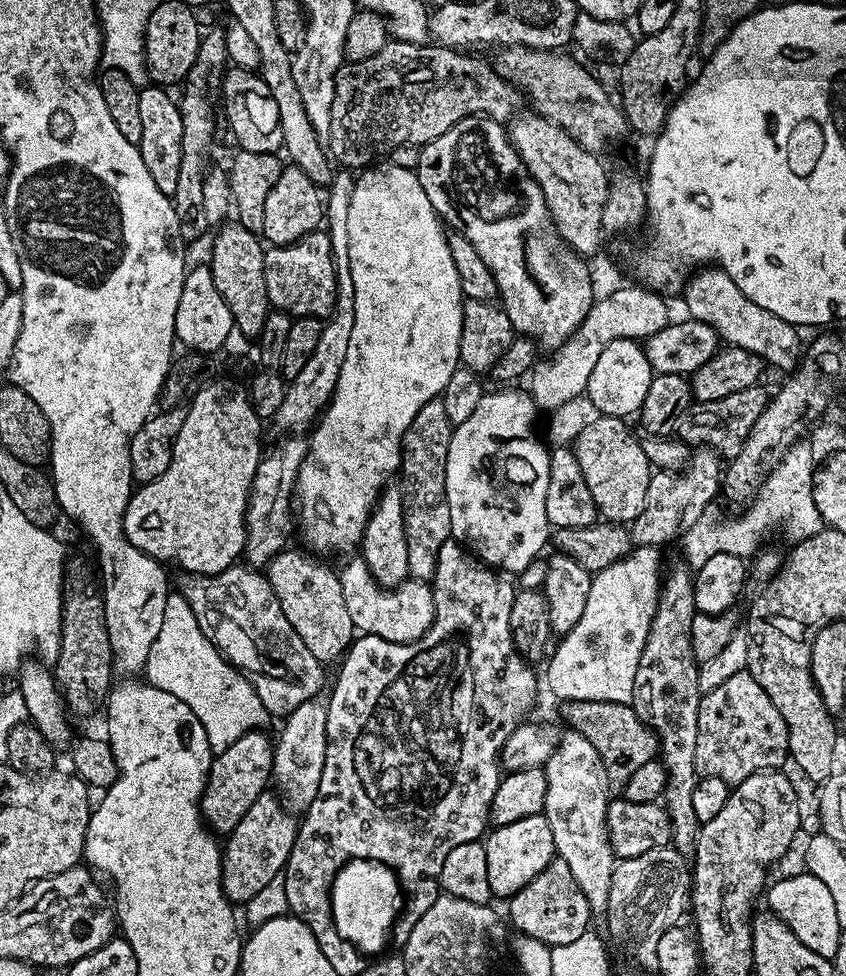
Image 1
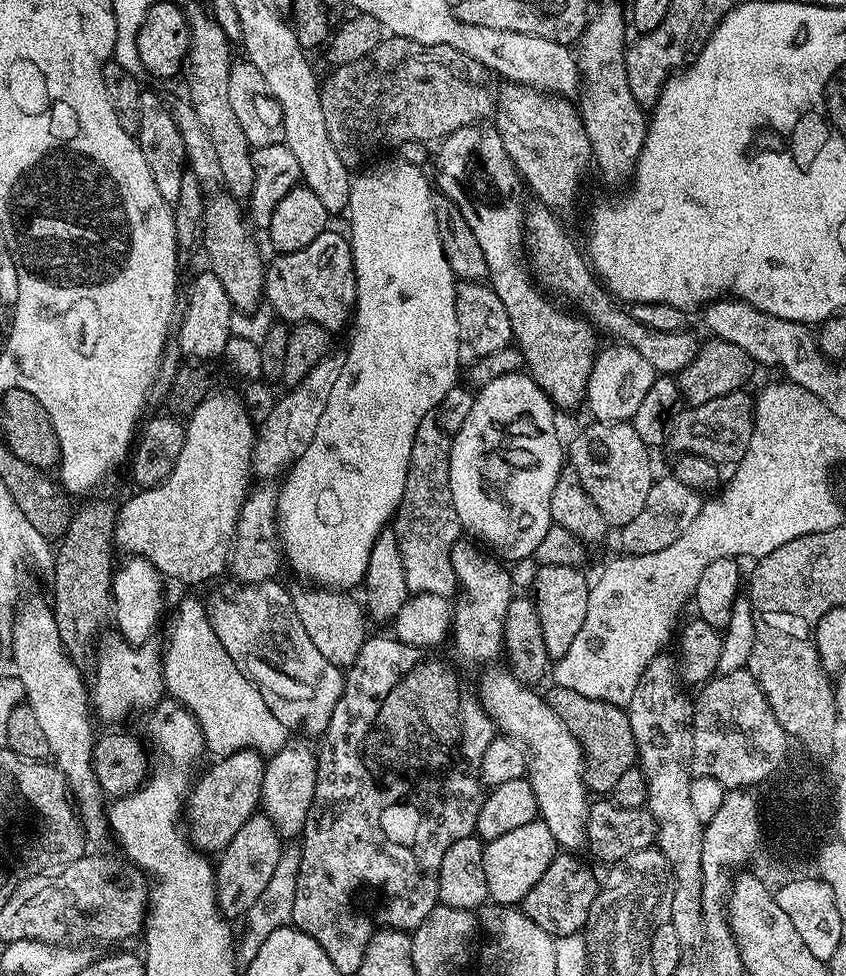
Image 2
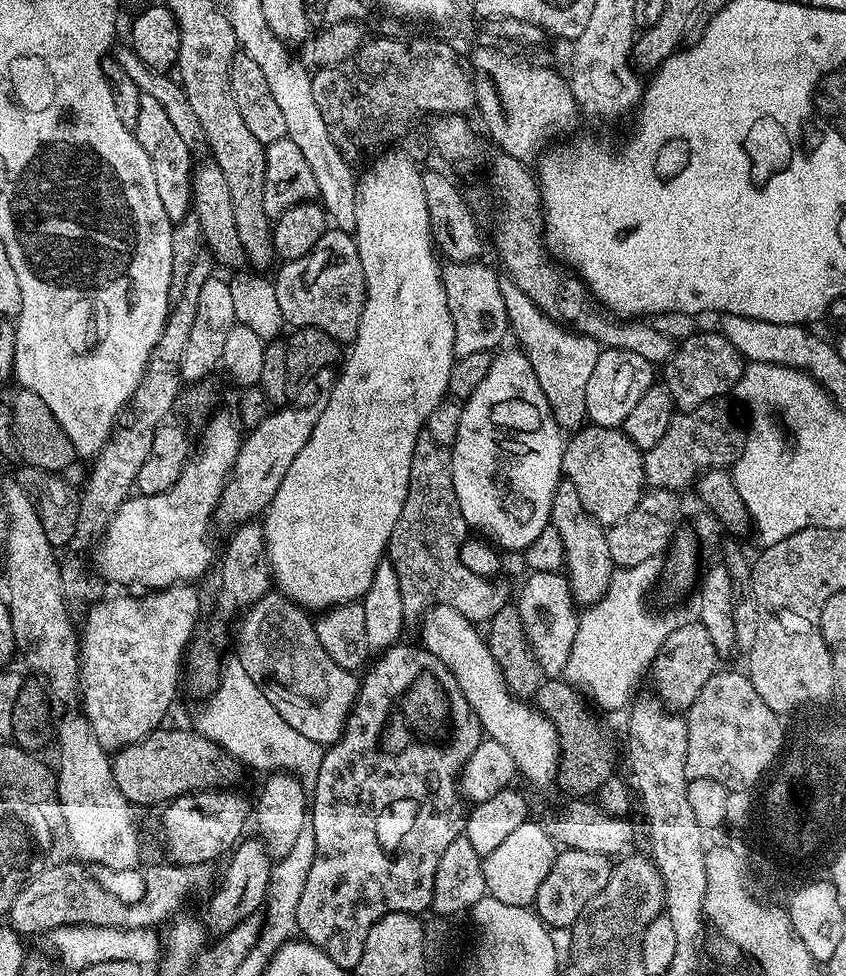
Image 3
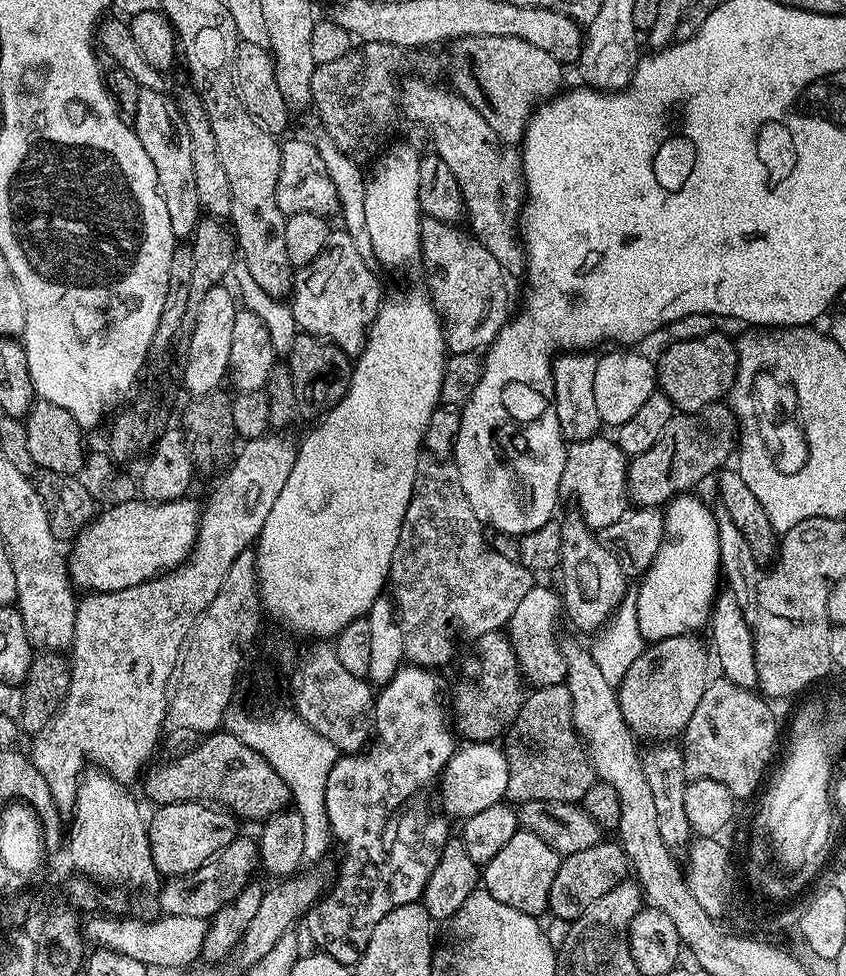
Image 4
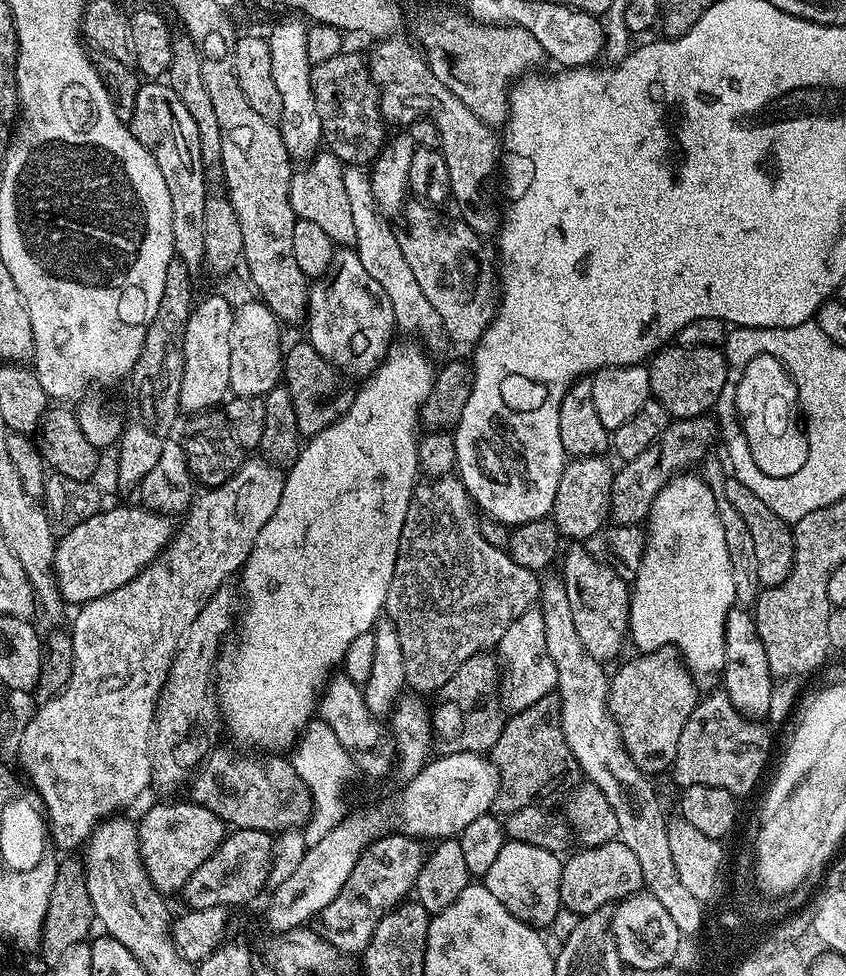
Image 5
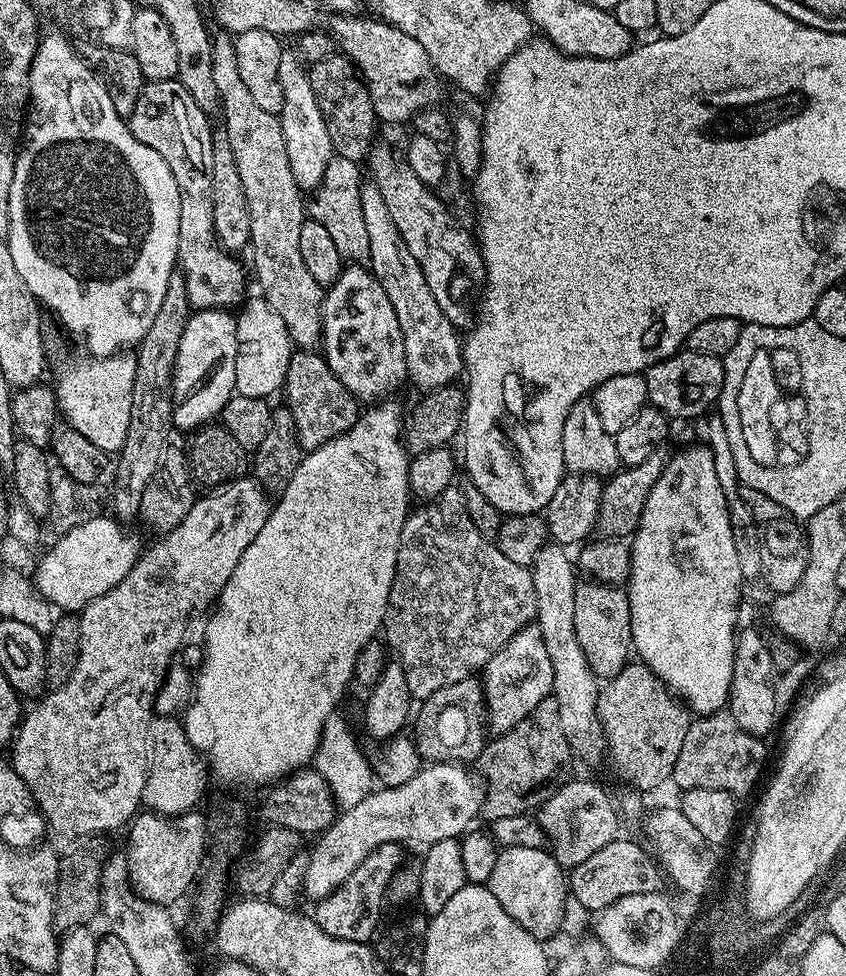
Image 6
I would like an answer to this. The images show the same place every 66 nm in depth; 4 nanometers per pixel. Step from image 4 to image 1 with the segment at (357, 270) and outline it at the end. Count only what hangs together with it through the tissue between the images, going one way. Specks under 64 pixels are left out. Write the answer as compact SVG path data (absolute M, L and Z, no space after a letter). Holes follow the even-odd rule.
M317 230L306 234L293 244L269 247L264 254L266 262L266 294L273 309L288 313L293 318L315 316L327 318L336 310L336 263L332 257L332 243L327 231Z

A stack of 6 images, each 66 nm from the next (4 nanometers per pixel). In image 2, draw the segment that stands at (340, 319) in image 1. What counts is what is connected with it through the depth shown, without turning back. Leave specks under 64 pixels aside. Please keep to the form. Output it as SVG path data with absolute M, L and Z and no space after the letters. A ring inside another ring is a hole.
M333 351L327 356L323 356L318 363L299 380L297 384L291 385L287 389L288 393L281 395L277 399L274 410L270 410L270 415L255 429L255 440L252 445L252 459L257 473L261 472L264 478L272 478L275 472L283 473L289 466L295 464L296 459L304 453L304 448L314 438L314 430L318 430L318 422L322 422L322 410L326 410L326 402L334 391L334 382L338 382L338 374L342 374L344 365L344 352Z

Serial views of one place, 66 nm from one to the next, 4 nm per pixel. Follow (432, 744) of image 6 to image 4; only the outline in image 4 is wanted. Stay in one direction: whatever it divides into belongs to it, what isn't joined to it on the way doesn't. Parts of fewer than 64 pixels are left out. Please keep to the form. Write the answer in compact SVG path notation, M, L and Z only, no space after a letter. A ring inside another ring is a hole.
M503 631L482 634L478 638L478 644L480 644L480 661L476 664L476 672L480 676L466 681L457 690L456 708L454 704L454 728L465 741L487 744L497 739L495 736L503 730L506 720L511 721L524 704L526 680L520 671L520 663L512 649L512 641L506 638Z

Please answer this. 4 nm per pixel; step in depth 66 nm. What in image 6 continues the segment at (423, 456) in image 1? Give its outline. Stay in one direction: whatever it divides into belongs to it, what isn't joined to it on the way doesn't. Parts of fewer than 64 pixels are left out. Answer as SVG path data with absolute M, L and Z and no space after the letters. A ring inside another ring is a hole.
M459 487L447 488L433 500L416 507L409 511L402 526L382 636L406 674L410 694L421 701L434 694L434 690L454 686L454 682L462 682L479 673L484 664L490 662L490 658L494 658L494 654L498 654L514 634L518 634L518 630L535 621L536 595L531 571L518 566L518 562L510 562L491 539L478 532L467 513Z

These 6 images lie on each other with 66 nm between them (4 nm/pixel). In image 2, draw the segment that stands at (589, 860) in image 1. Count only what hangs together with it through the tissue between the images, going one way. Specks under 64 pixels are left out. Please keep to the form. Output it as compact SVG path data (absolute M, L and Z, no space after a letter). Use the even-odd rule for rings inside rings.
M488 666L480 676L480 705L488 711L493 725L503 735L519 742L530 753L526 778L538 798L539 819L550 826L557 845L568 850L583 849L588 835L590 793L584 784L584 751L580 743L566 730L566 722L550 710L547 699L531 687L522 686L507 667Z

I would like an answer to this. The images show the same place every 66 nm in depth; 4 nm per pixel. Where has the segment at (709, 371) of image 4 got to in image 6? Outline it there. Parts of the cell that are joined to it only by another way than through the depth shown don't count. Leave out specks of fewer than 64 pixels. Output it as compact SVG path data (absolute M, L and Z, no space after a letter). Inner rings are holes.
M689 350L676 352L647 368L642 375L646 382L648 404L662 410L669 418L677 416L680 420L692 420L695 416L703 417L709 411L707 408L721 399L724 390L723 359Z

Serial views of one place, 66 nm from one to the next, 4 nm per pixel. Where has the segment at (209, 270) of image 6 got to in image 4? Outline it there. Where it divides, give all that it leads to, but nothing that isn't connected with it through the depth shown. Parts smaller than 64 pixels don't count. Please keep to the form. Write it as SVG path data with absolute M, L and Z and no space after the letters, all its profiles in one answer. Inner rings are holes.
M149 88L138 94L138 110L134 131L138 142L150 154L154 170L158 174L158 186L162 202L170 213L170 226L177 238L191 237L202 219L202 209L198 202L198 189L194 187L194 158L190 154L190 134L175 99L165 91L155 92Z

